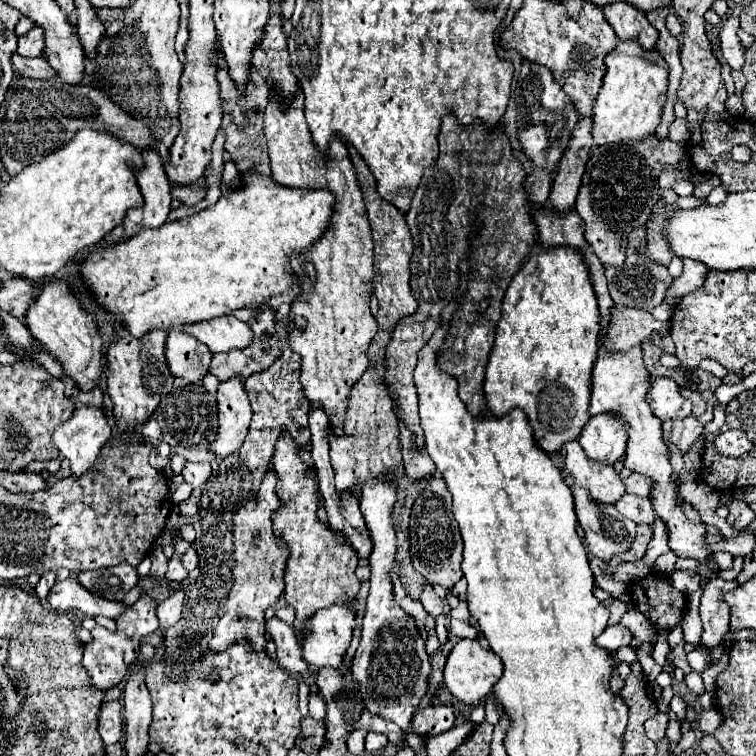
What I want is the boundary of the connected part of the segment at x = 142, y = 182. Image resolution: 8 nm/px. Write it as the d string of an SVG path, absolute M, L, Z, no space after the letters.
M142 150L142 156L146 160L144 170L136 172L136 180L140 186L140 192L146 200L142 210L130 210L124 218L124 240L132 238L144 228L156 228L166 222L166 216L170 212L170 184L162 168L162 160L158 158L156 152Z

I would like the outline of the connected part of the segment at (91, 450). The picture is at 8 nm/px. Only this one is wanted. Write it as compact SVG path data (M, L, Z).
M90 404L76 408L74 416L66 424L62 424L52 436L58 452L64 454L64 458L70 462L72 476L76 476L76 478L80 478L82 474L88 474L94 468L96 460L100 458L100 450L108 442L108 438L110 438L110 426L104 418L104 412Z

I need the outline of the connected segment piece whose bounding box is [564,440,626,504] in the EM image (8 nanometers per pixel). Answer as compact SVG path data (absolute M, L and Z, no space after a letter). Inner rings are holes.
M576 440L564 444L564 450L566 450L566 472L576 480L576 484L588 488L594 500L614 504L626 492L622 476L614 470L614 464L588 458Z

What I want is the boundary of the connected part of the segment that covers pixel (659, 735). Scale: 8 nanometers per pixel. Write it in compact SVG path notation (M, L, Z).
M658 712L654 718L650 718L644 726L646 726L646 736L652 740L652 742L660 742L666 734L666 724L668 724L668 714L662 714Z

